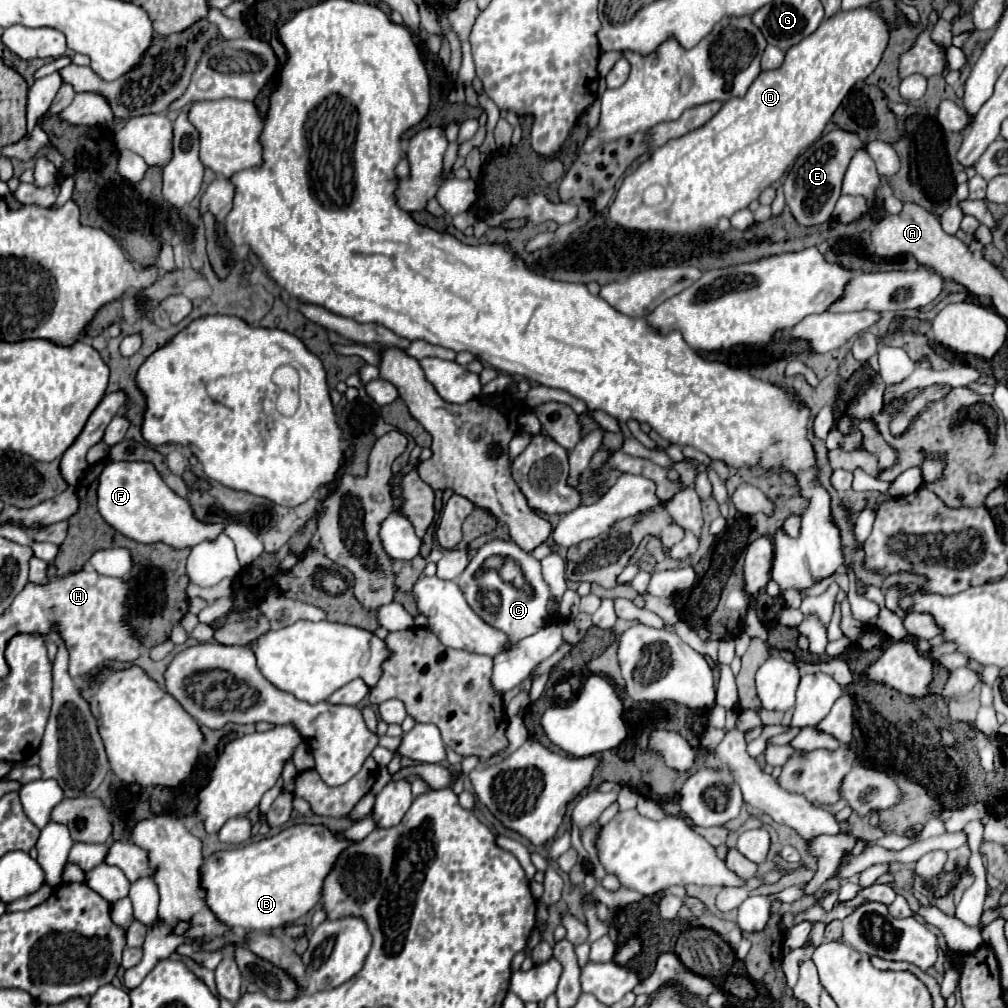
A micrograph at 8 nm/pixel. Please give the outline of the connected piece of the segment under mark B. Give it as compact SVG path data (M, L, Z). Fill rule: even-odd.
M296 824L276 836L246 844L242 848L220 850L218 854L206 858L206 864L202 866L202 886L208 892L206 902L212 912L230 928L250 928L258 932L280 928L282 924L302 918L320 902L324 880L332 870L332 864L336 864L340 852L344 852L348 844L354 844L354 840L342 836L342 832L328 830L324 824Z

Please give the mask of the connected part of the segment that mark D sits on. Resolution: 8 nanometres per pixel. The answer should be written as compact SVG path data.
M864 6L850 12L836 12L836 16L826 18L814 34L806 36L786 52L786 60L780 68L762 72L742 98L724 102L710 122L678 140L670 140L662 148L656 148L650 160L626 176L614 204L610 206L610 220L640 232L692 234L700 228L714 228L718 218L730 218L734 212L746 208L766 186L780 180L786 168L822 136L832 114L854 84L866 80L876 70L886 46L888 24L884 24L878 10Z

